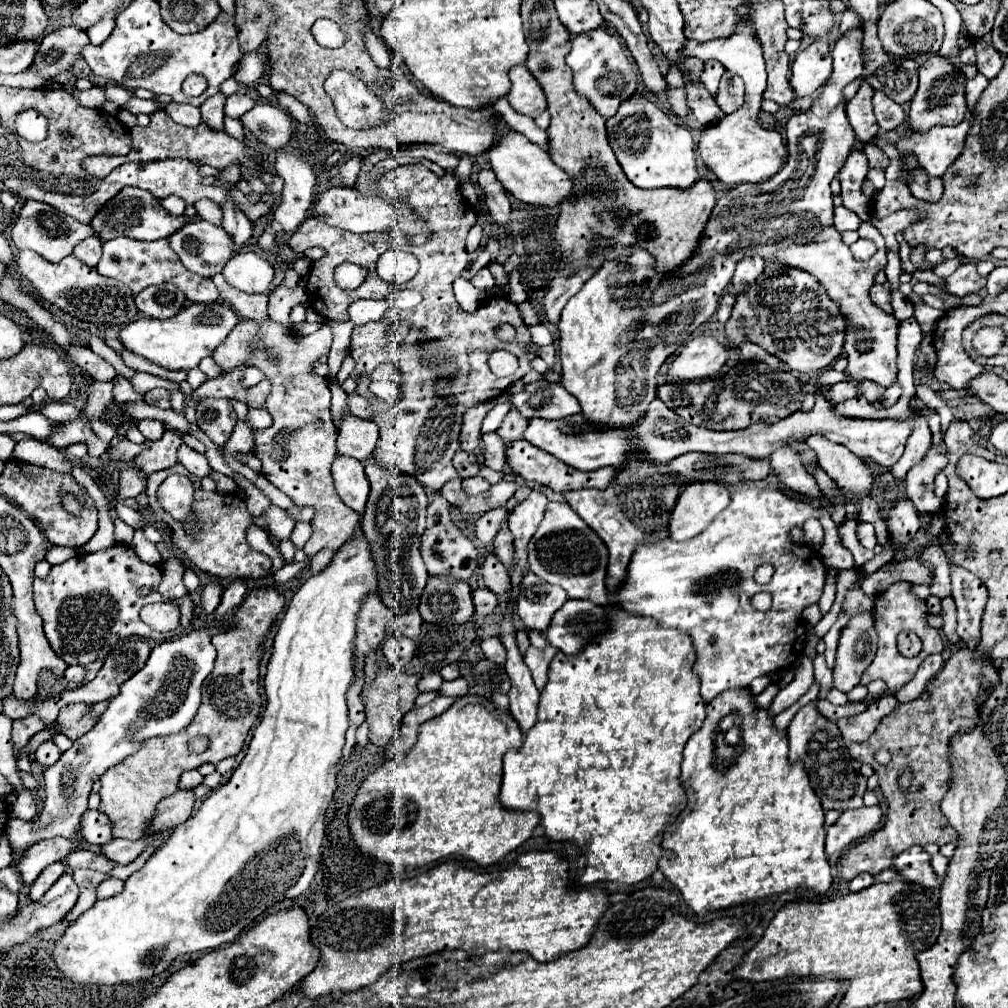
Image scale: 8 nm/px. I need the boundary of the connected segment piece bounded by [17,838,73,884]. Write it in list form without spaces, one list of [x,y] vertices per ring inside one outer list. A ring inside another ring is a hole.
[[[47,838],[45,842],[37,842],[37,846],[29,846],[17,864],[23,884],[33,884],[43,868],[63,860],[71,850],[73,844],[67,838]]]

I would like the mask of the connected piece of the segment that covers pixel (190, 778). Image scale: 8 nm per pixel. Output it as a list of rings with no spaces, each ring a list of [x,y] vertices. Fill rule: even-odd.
[[[197,770],[185,772],[185,774],[181,774],[179,790],[193,790],[193,788],[197,788],[201,782],[203,782],[203,776],[201,776]]]

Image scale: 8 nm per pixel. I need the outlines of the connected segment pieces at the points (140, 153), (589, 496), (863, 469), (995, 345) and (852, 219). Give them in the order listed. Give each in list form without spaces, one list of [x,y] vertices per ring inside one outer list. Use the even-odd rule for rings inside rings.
[[[163,110],[153,112],[149,118],[151,118],[149,126],[145,126],[145,128],[133,126],[129,130],[131,138],[133,138],[133,146],[131,146],[131,152],[125,156],[127,162],[153,162],[153,160],[167,160],[167,158],[187,158],[187,160],[193,160],[195,164],[209,164],[217,170],[227,168],[235,160],[247,164],[249,170],[255,170],[259,164],[261,150],[257,144],[251,144],[247,140],[237,142],[227,132],[213,132],[205,124],[199,124],[195,128],[175,124],[171,120],[171,116]]]
[[[633,458],[633,462],[625,462],[625,466],[621,466],[621,474],[613,480],[613,486],[607,486],[605,490],[587,488],[563,493],[569,506],[591,530],[597,532],[609,550],[605,578],[605,586],[609,586],[609,590],[617,590],[617,586],[625,582],[629,558],[633,556],[635,546],[641,542],[661,542],[669,538],[669,510],[675,506],[685,486],[687,482],[675,482],[675,474],[667,464],[651,464],[641,462],[641,458]]]
[[[821,435],[810,436],[806,443],[815,451],[819,466],[837,482],[847,498],[869,496],[871,474],[861,458],[851,454],[843,444],[829,441]]]
[[[995,328],[993,332],[983,332],[983,330],[981,330],[981,334],[975,336],[973,346],[975,346],[981,354],[997,354],[1001,342],[1003,342],[1003,334]],[[981,344],[985,344],[985,346],[981,346]]]
[[[843,206],[835,208],[835,228],[839,232],[843,232],[843,230],[859,230],[859,224],[861,224],[861,220],[859,220],[857,214],[849,212]]]

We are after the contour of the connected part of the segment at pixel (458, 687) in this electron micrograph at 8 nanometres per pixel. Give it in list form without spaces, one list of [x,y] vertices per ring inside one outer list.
[[[457,678],[457,680],[451,680],[451,682],[443,682],[441,688],[439,688],[439,694],[441,696],[453,696],[453,698],[459,698],[459,696],[465,696],[469,690],[467,682],[463,678]]]

